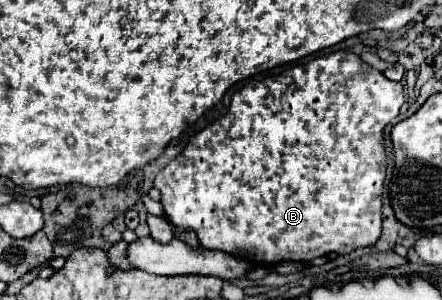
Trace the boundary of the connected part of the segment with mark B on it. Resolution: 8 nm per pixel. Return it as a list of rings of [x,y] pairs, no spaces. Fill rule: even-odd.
[[[331,52],[315,60],[295,64],[281,74],[271,74],[261,80],[249,80],[233,98],[229,112],[213,122],[211,126],[197,132],[185,150],[171,160],[155,178],[153,186],[161,192],[161,204],[165,208],[165,218],[181,230],[193,230],[199,238],[201,248],[223,250],[235,256],[243,256],[247,262],[259,264],[279,264],[285,260],[313,260],[325,254],[349,254],[363,246],[373,246],[381,236],[381,208],[383,208],[383,184],[387,176],[387,150],[383,144],[385,126],[399,114],[403,106],[403,86],[401,82],[387,80],[379,70],[365,64],[357,54],[351,52]]]

